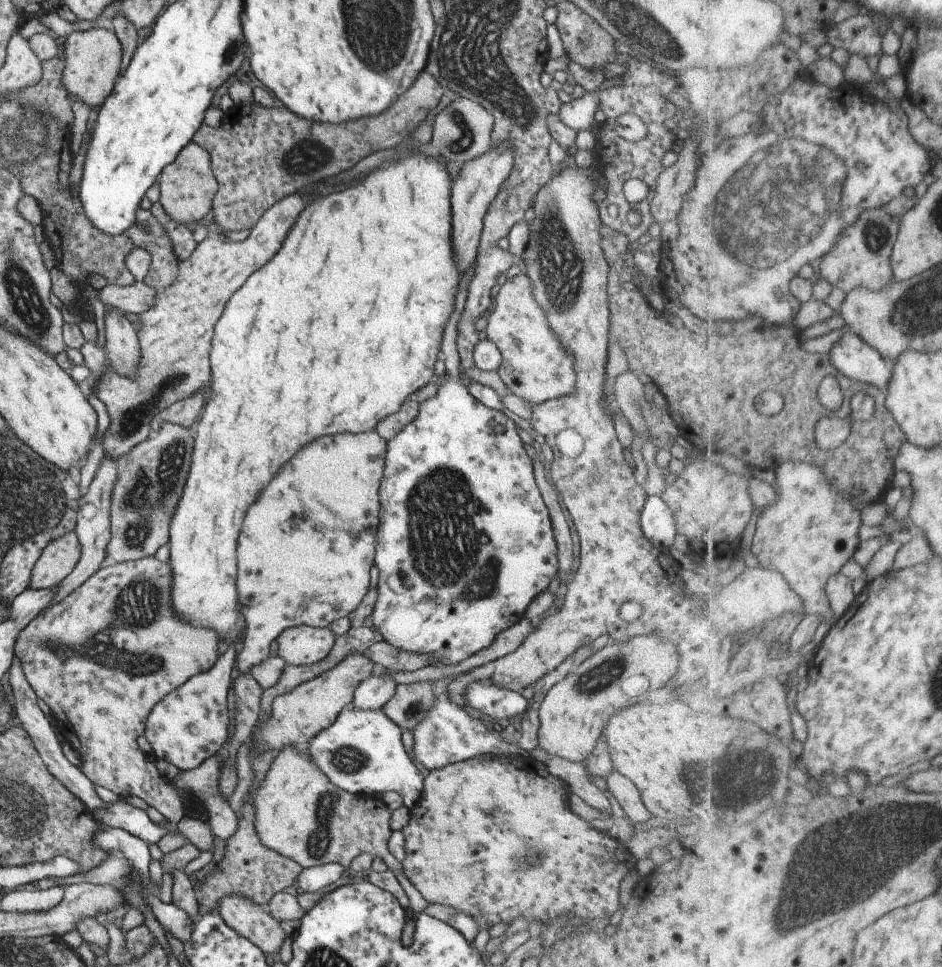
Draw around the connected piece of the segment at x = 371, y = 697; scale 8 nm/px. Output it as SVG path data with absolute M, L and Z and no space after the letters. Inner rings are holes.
M388 672L372 674L362 680L354 691L352 707L356 710L378 710L394 696L396 682Z

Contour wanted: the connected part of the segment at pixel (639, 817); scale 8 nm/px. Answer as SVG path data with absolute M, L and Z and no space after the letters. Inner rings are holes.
M613 769L610 776L606 778L606 782L612 796L618 800L618 804L628 814L628 818L631 818L633 825L641 825L650 820L650 816L653 814L646 808L641 794L632 780Z

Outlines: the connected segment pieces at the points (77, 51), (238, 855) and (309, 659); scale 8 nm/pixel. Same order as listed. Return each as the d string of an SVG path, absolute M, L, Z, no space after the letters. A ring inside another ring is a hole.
M95 27L86 31L74 31L66 37L66 42L61 40L66 59L62 84L68 95L82 100L88 108L98 108L108 96L120 76L120 66L123 55L122 44L113 31L103 27Z
M252 734L249 737L249 741L246 742L250 750L250 764L254 771L253 786L250 791L244 797L243 807L241 809L241 816L238 818L238 824L236 832L226 840L224 857L220 862L216 863L214 870L206 876L206 880L200 887L201 901L198 901L198 915L204 916L208 912L214 912L213 909L220 906L220 900L224 896L242 896L242 898L248 898L250 902L261 906L266 909L270 900L278 892L282 892L287 887L293 886L296 878L301 873L302 866L298 862L288 858L288 856L282 856L280 852L272 850L264 846L258 838L258 832L256 832L256 826L254 826L254 820L256 820L256 810L254 810L254 792L260 788L260 784L264 782L268 770L274 762L274 758L278 756L278 751L268 750L264 754L256 752L254 748L254 740L252 740Z
M300 624L286 628L277 638L277 657L287 665L310 666L324 660L335 643L335 636L330 627L314 627Z

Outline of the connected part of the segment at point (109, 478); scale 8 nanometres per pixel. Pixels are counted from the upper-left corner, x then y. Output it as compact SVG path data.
M104 454L98 466L98 470L88 487L88 492L80 498L79 507L77 510L77 523L75 532L81 546L81 555L78 564L74 570L66 576L64 580L58 585L56 596L51 604L60 602L62 598L74 592L85 580L88 580L98 569L100 564L106 558L106 547L112 538L111 522L110 522L110 507L112 506L110 499L114 484L116 484L116 476L118 476L118 460L112 460L110 456Z

